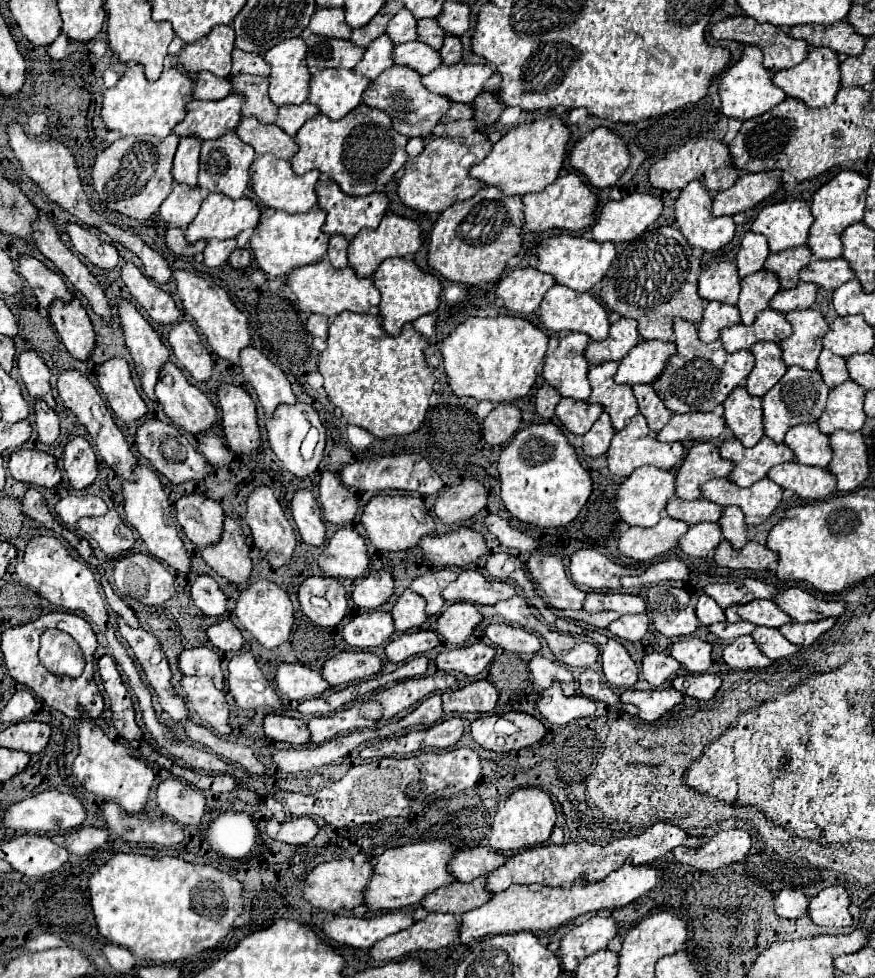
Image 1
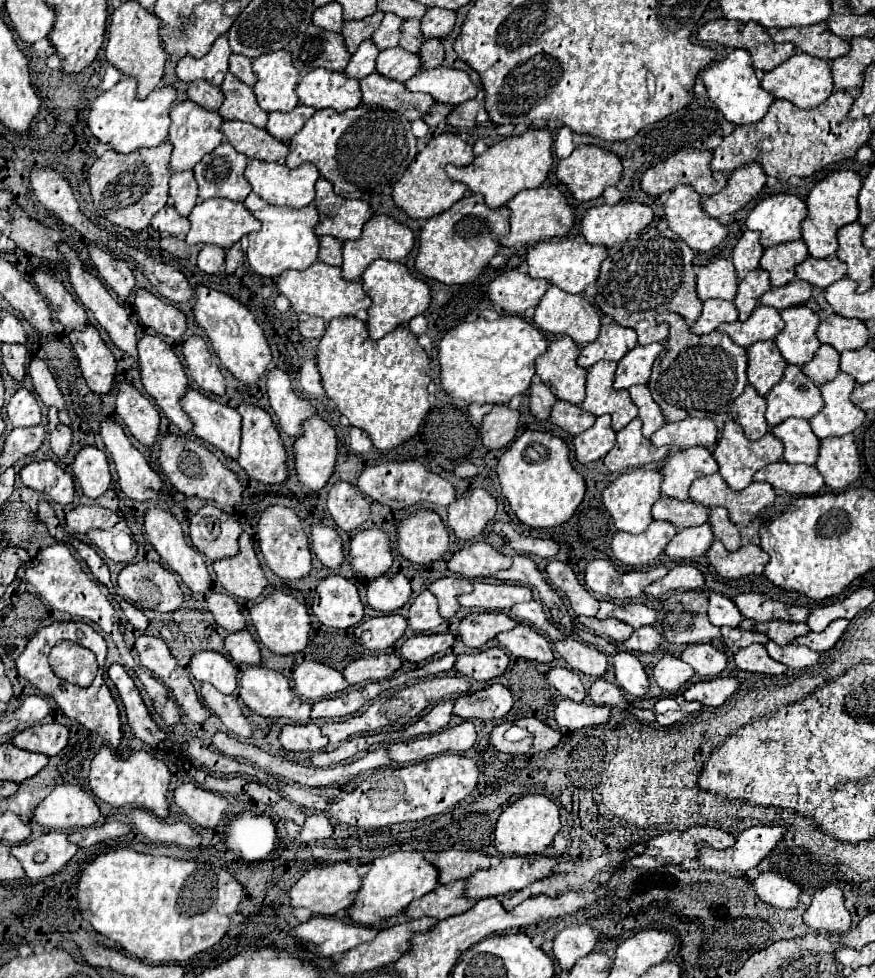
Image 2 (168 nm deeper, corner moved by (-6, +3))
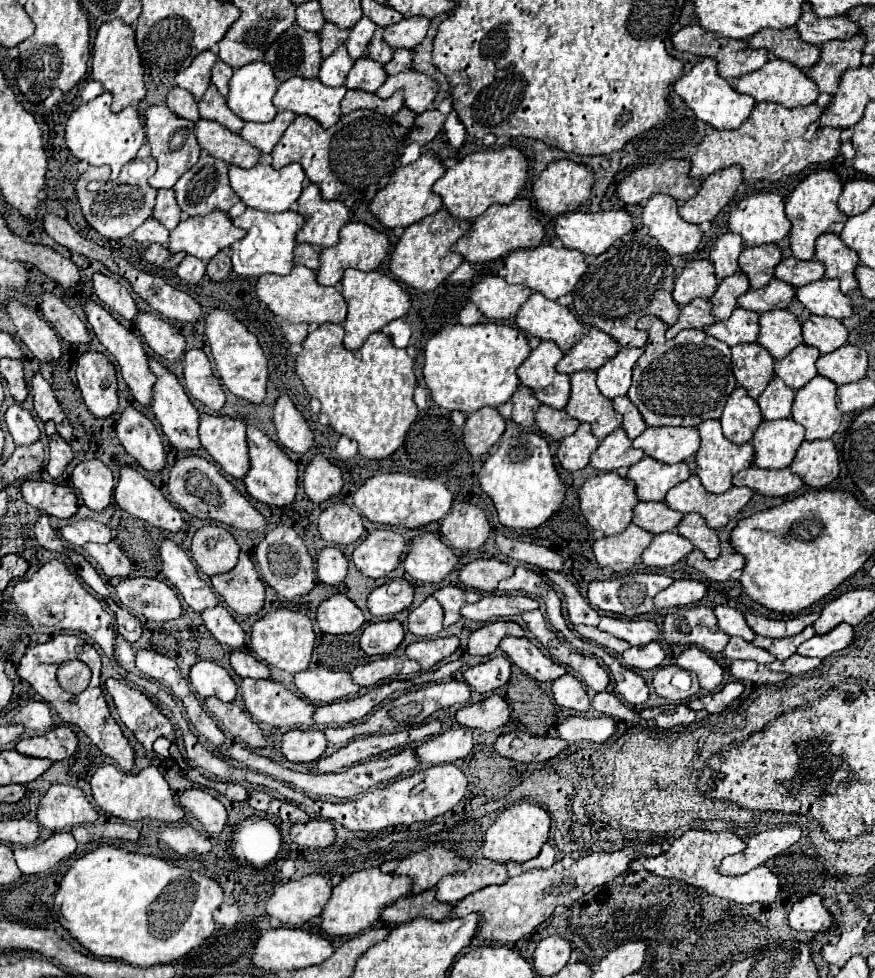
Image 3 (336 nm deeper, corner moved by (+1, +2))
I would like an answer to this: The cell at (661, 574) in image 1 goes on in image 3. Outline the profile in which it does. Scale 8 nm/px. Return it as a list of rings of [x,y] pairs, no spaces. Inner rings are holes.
[[[676,580],[670,588],[662,590],[654,604],[656,608],[684,608],[700,602],[706,596],[706,586],[698,580]]]

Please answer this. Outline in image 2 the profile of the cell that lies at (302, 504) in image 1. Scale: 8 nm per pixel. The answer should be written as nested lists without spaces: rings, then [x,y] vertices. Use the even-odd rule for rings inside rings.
[[[313,521],[311,523],[311,549],[315,551],[315,555],[319,557],[319,561],[329,567],[335,569],[343,563],[343,541],[337,535],[337,531],[329,525],[325,525],[323,521]]]

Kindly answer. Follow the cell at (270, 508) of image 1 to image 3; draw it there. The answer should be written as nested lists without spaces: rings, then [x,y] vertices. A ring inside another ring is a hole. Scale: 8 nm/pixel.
[[[276,526],[272,532],[264,536],[264,540],[256,546],[256,560],[262,572],[262,580],[270,584],[284,600],[294,600],[310,594],[316,584],[314,576],[314,560],[308,554],[304,542],[290,526]]]

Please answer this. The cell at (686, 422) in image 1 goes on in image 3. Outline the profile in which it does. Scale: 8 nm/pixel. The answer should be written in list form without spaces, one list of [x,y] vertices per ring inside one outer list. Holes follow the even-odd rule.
[[[646,428],[632,446],[662,464],[676,464],[698,452],[700,436],[696,428]]]

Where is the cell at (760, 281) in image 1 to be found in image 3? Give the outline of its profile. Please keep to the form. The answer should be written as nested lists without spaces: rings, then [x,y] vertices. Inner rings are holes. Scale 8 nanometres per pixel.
[[[742,270],[734,272],[730,278],[724,278],[718,284],[714,296],[710,296],[714,318],[716,320],[726,320],[732,314],[732,310],[736,308],[736,298],[740,294],[744,294],[748,288],[750,288],[750,284],[748,284],[748,278]]]

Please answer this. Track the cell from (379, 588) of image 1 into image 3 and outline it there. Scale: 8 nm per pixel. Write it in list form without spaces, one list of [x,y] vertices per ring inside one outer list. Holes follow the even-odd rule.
[[[396,578],[388,586],[376,588],[368,596],[368,610],[374,616],[390,616],[406,610],[414,600],[414,590],[405,579]]]

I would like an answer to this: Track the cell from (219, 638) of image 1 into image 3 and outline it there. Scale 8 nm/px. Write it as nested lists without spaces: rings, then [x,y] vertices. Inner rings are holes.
[[[232,652],[230,664],[240,678],[270,678],[270,668],[266,664],[258,662],[252,654]]]

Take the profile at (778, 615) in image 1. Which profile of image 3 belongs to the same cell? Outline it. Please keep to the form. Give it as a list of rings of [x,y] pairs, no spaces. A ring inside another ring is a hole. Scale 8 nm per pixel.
[[[812,626],[804,628],[798,636],[790,636],[790,638],[764,638],[764,636],[756,636],[756,640],[752,644],[760,646],[760,648],[766,648],[776,660],[786,660],[790,654],[796,654],[796,648],[806,642],[808,638],[812,638],[816,632]]]

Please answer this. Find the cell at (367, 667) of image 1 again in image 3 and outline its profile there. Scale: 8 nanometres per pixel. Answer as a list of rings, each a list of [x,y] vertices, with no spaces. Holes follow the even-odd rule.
[[[388,656],[382,660],[374,660],[362,666],[356,666],[352,670],[352,678],[358,686],[370,688],[384,680],[392,680],[398,676],[412,676],[418,674],[422,668],[416,660],[410,660],[408,656]]]

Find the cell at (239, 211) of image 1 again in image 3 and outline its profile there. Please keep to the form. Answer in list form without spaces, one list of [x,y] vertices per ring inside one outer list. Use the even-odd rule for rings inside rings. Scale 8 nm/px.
[[[210,212],[208,216],[194,216],[180,222],[170,232],[168,250],[172,254],[186,252],[208,262],[242,236],[244,230],[236,228],[226,212]]]

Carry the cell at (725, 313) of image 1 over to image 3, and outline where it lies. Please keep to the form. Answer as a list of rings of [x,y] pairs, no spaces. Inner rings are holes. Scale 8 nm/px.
[[[696,298],[690,304],[686,304],[686,306],[680,308],[678,322],[666,330],[666,338],[674,338],[684,328],[698,328],[698,330],[702,330],[704,326],[710,326],[714,322],[716,322],[716,318],[710,312],[708,300]]]

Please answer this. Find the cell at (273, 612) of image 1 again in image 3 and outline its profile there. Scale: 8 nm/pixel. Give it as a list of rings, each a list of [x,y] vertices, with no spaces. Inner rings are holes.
[[[278,608],[268,612],[252,626],[252,650],[254,654],[268,666],[276,666],[288,674],[298,674],[308,668],[312,650],[314,650],[316,634],[312,630],[312,622],[306,614],[292,612],[288,608]]]

